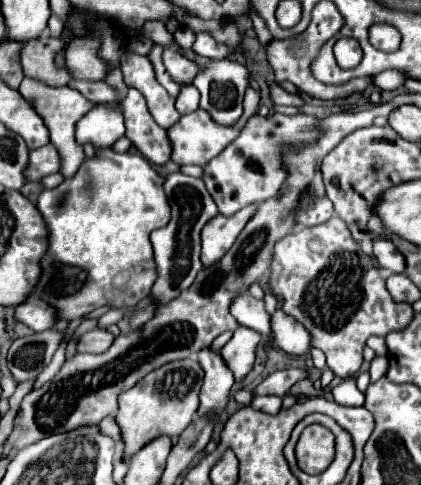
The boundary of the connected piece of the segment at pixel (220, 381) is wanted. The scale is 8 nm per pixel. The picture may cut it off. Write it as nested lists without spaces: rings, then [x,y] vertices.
[[[205,348],[199,352],[199,364],[205,372],[201,396],[199,396],[201,398],[199,414],[215,412],[219,416],[219,412],[229,402],[229,390],[235,384],[233,372],[227,368],[223,356],[211,348]]]

